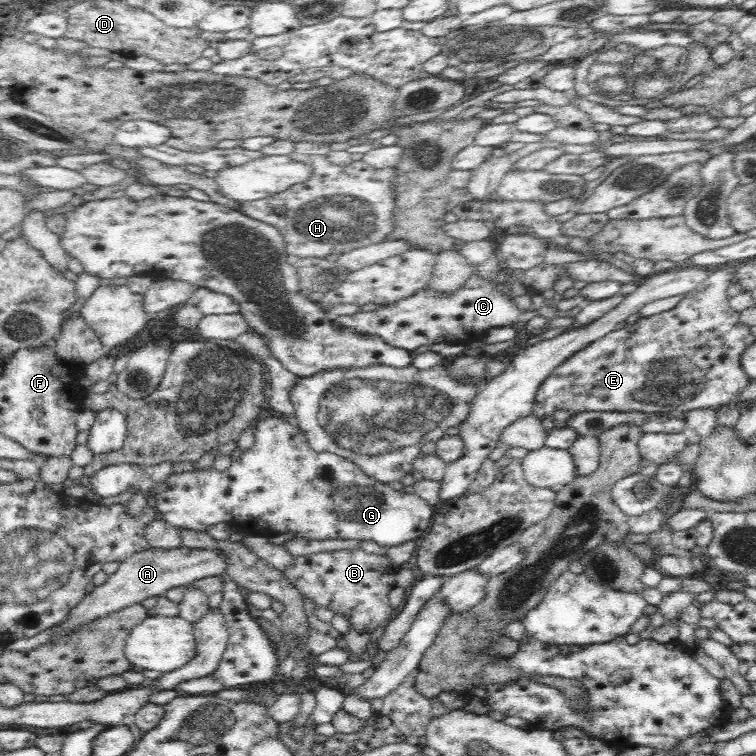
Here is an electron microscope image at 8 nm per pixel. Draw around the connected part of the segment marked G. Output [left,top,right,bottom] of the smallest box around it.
[151,413,433,547]

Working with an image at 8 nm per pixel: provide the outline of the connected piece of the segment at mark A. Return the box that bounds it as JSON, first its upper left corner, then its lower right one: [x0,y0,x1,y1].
[52,547,228,637]

